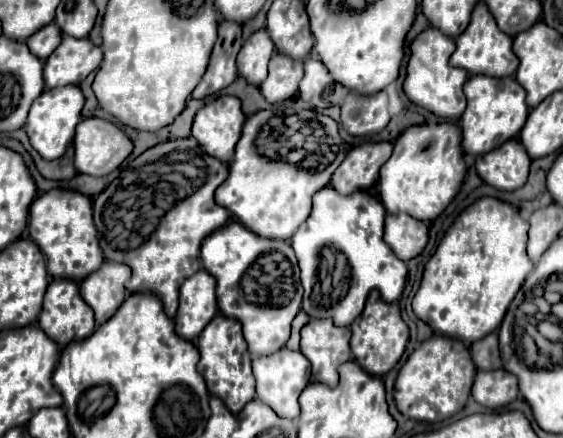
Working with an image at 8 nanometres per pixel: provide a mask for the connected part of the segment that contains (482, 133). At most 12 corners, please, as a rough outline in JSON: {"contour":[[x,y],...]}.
{"contour":[[471,75],[461,145],[487,153],[521,131],[529,107],[513,75]]}

